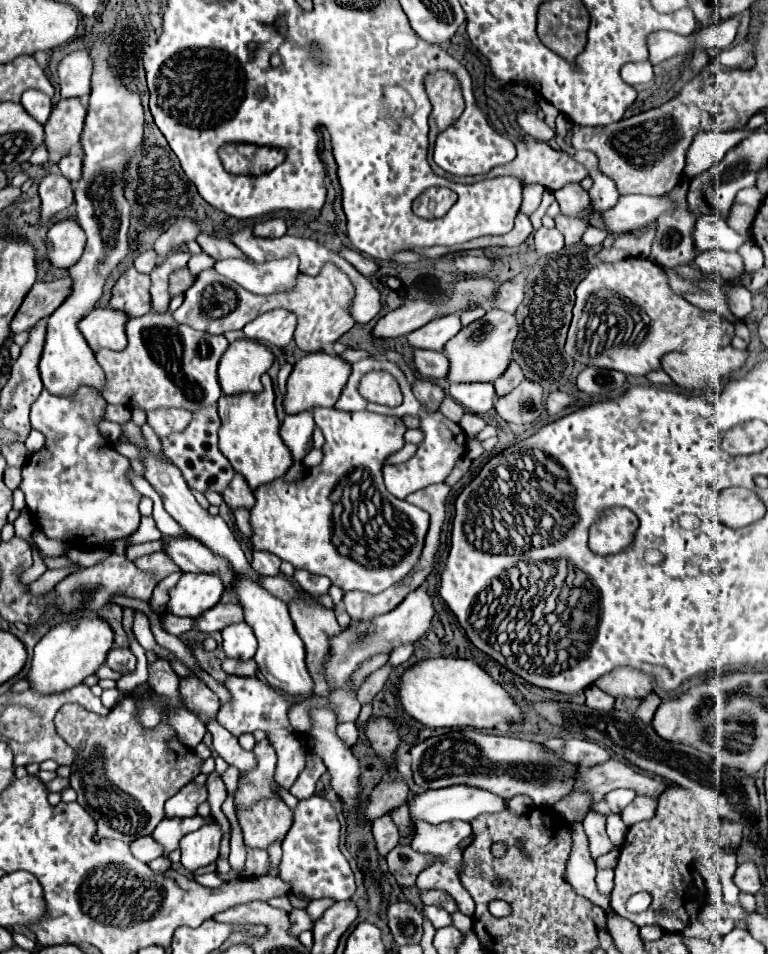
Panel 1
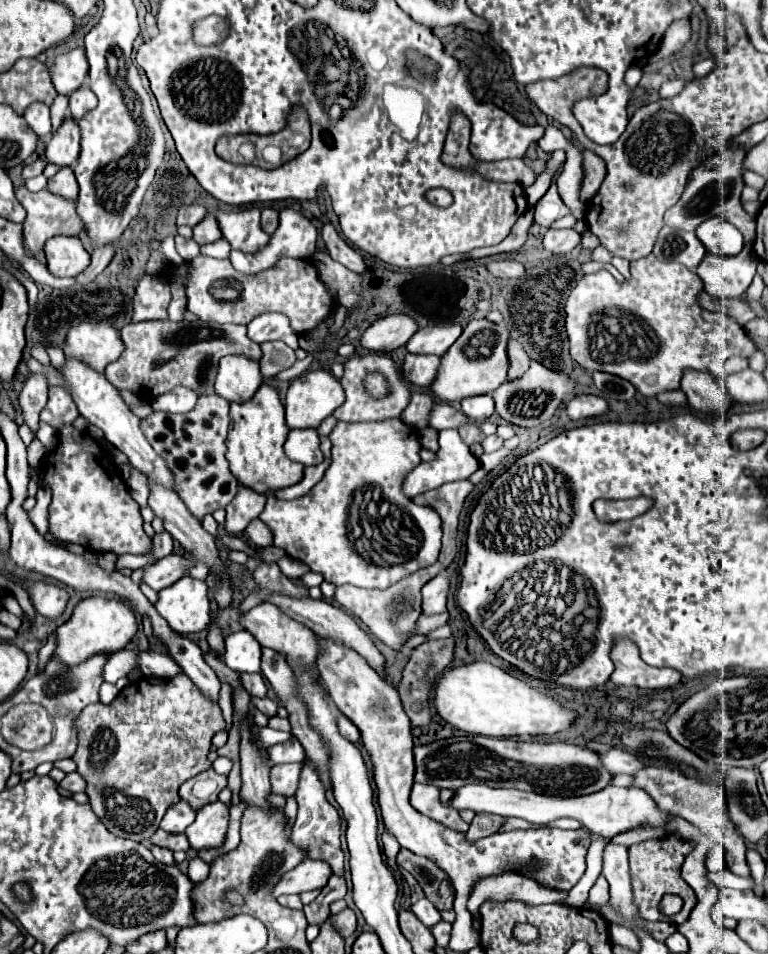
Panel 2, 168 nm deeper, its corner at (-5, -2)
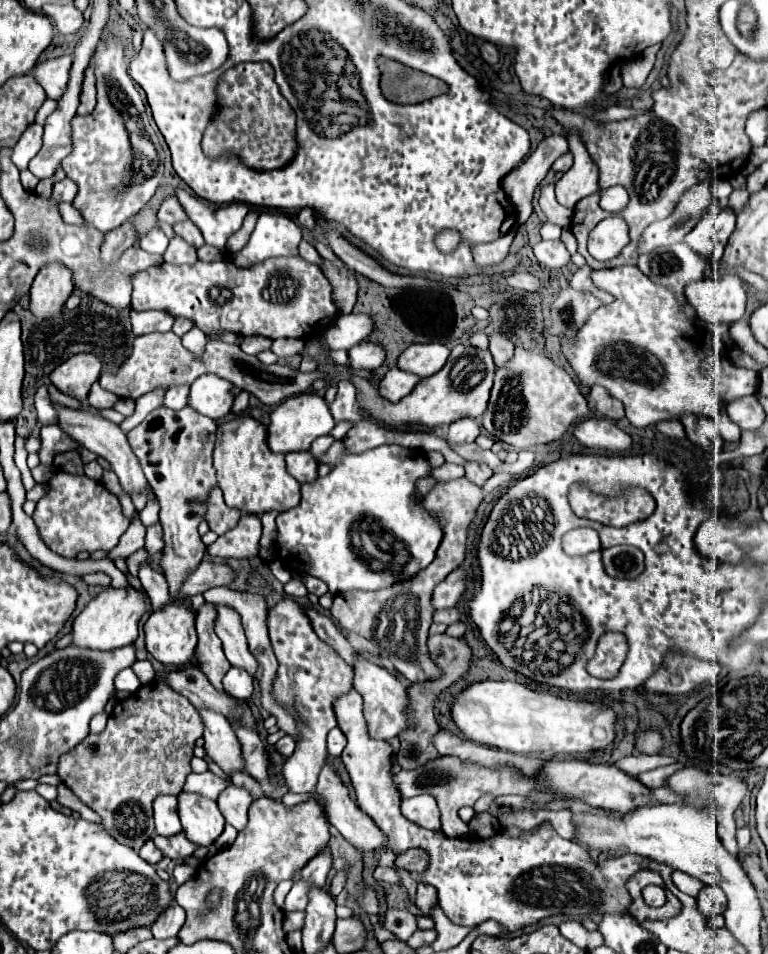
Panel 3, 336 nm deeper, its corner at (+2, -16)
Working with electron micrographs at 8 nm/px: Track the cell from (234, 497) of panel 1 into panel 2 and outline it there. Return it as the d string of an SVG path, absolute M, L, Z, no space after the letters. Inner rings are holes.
M245 486L239 488L237 496L229 502L227 510L227 520L225 520L225 532L231 536L239 536L245 532L251 520L255 520L263 508L265 508L267 496L259 494L255 490L249 490Z

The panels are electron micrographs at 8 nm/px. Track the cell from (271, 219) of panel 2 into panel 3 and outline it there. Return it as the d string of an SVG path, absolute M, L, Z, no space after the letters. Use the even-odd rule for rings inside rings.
M252 210L252 212L250 212L250 216L246 216L244 226L238 230L238 234L234 234L234 236L228 240L228 244L226 244L228 252L238 252L238 250L242 250L242 248L248 244L250 234L254 232L256 220L258 220L258 212L256 212L256 210Z

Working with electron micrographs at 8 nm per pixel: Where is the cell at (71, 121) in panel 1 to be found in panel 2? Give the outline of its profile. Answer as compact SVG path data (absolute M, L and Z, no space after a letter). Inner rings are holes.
M87 82L69 96L69 110L75 120L79 120L85 112L93 110L95 106L97 106L97 96L93 94L93 90L89 88Z

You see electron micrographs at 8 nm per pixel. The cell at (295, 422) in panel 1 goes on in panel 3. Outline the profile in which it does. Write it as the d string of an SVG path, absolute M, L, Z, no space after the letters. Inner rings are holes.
M288 452L286 454L286 470L300 484L314 482L318 478L318 462L310 452Z

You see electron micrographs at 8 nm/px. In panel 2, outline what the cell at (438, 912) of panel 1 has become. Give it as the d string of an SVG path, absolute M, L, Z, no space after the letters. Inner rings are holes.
M427 898L415 902L415 904L411 906L411 910L413 910L413 914L417 914L417 918L419 918L425 926L429 926L429 928L435 926L437 922L441 922L441 914L439 914L439 910L437 910Z

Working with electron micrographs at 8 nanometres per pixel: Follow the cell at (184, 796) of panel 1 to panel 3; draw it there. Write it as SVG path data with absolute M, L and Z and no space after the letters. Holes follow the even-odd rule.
M204 772L204 774L190 774L186 784L184 784L184 792L194 792L194 794L200 794L200 796L206 796L210 800L218 800L220 792L226 788L228 784L212 774L212 772Z

